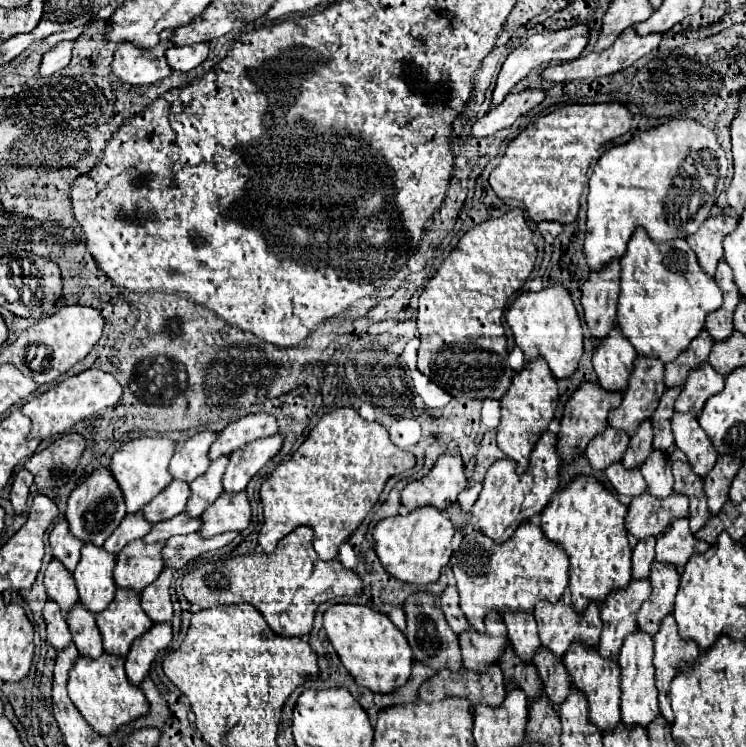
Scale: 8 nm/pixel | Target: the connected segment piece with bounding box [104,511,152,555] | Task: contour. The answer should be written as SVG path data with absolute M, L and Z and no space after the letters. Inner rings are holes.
M140 511L134 515L126 515L126 519L120 523L120 527L104 543L104 549L112 555L118 555L130 541L144 537L150 529L152 527L148 525L148 521L144 519L144 515Z

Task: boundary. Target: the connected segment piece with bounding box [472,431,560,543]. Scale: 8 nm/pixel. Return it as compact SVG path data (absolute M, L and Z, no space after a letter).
M546 431L546 433L542 433L538 443L534 445L534 451L532 451L532 457L530 457L530 465L528 465L528 469L522 475L516 473L516 463L512 463L508 457L506 459L498 459L498 461L494 461L490 465L490 469L486 473L486 479L484 479L482 493L480 493L478 501L472 507L474 525L484 535L488 535L494 541L502 543L502 541L512 537L514 529L522 521L530 519L532 515L540 513L546 507L546 503L556 493L558 485L560 485L558 435Z

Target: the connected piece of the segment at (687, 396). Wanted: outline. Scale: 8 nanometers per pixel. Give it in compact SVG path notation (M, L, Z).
M704 363L704 367L696 367L692 375L688 375L686 385L682 393L676 399L674 409L680 413L692 413L700 415L706 399L724 387L724 377L718 371L712 371L710 363Z

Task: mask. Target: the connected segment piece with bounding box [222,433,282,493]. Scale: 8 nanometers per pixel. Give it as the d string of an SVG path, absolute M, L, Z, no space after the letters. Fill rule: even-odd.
M276 433L266 439L252 441L230 455L230 463L222 477L224 493L240 493L246 489L248 481L272 459L282 447L282 437Z

